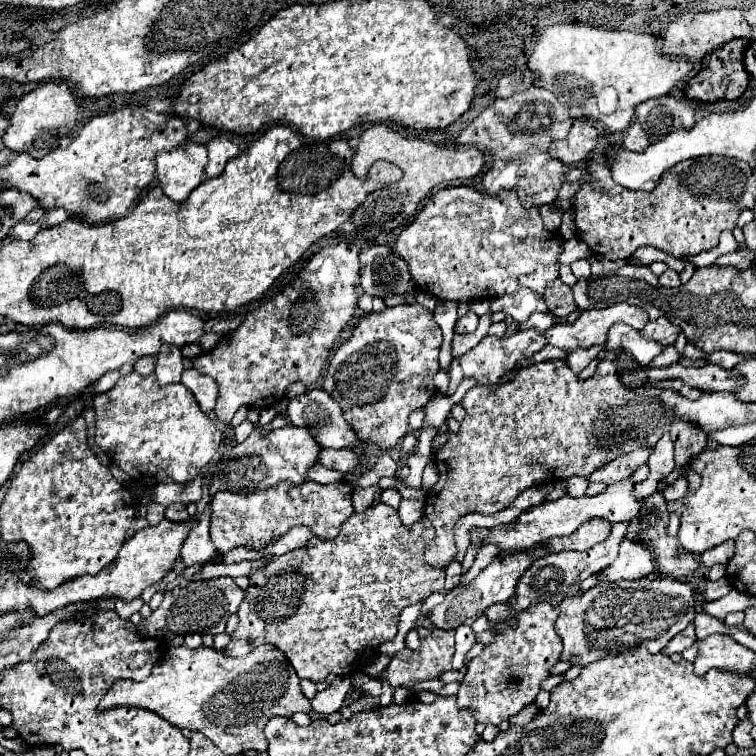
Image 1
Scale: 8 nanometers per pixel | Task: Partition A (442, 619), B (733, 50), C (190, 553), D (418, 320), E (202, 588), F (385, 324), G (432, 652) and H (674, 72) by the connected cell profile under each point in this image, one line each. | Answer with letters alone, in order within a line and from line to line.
A
B
C
D F
E
G
H

